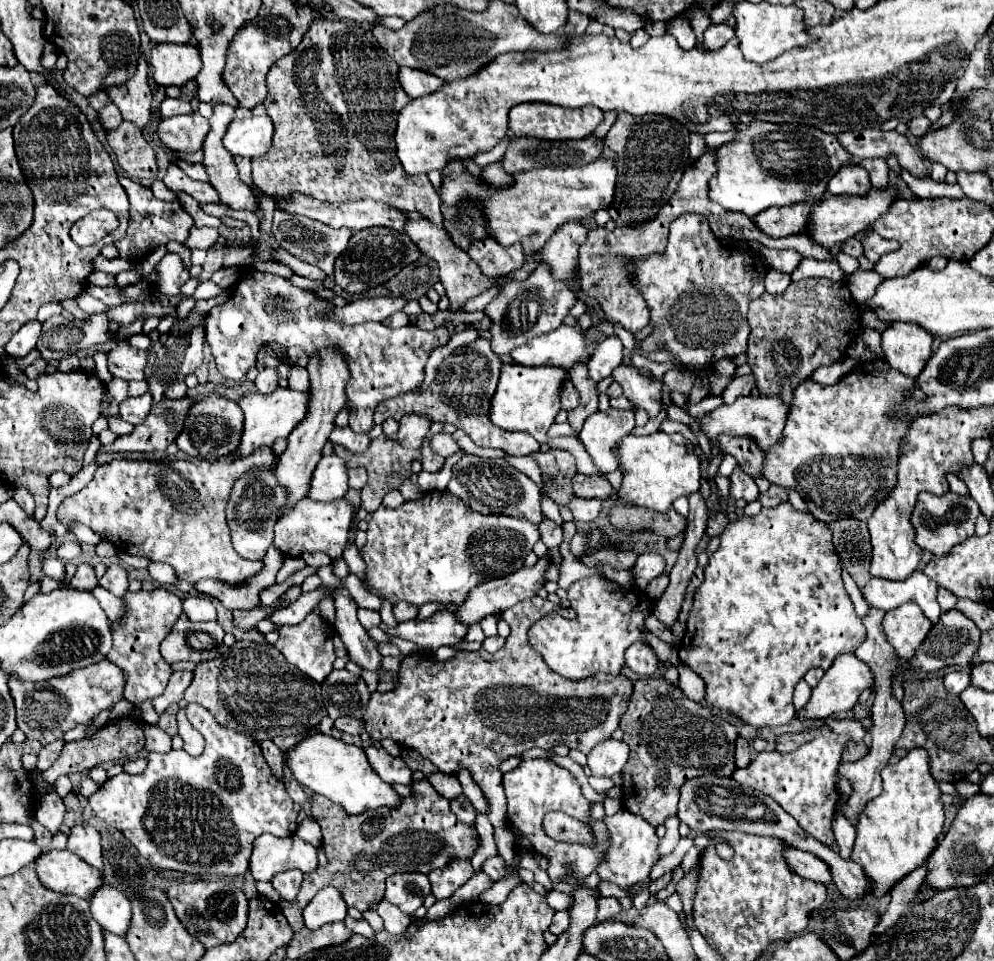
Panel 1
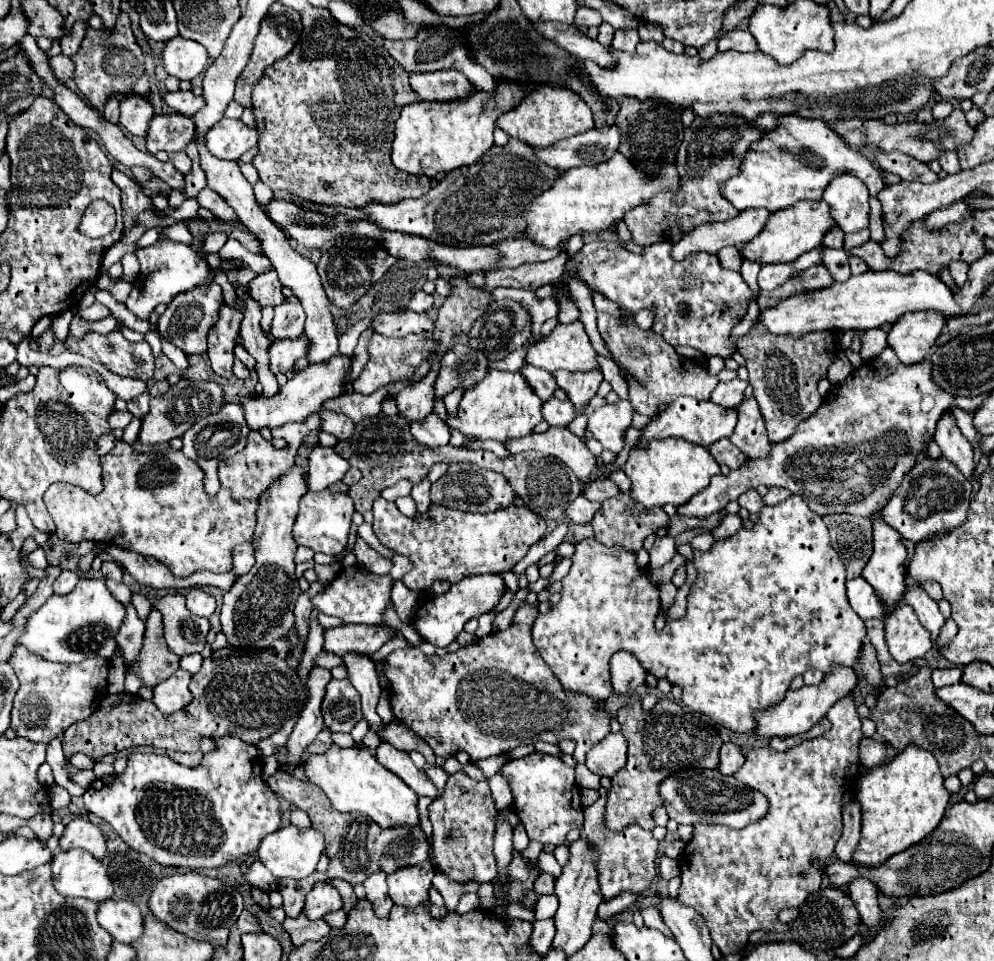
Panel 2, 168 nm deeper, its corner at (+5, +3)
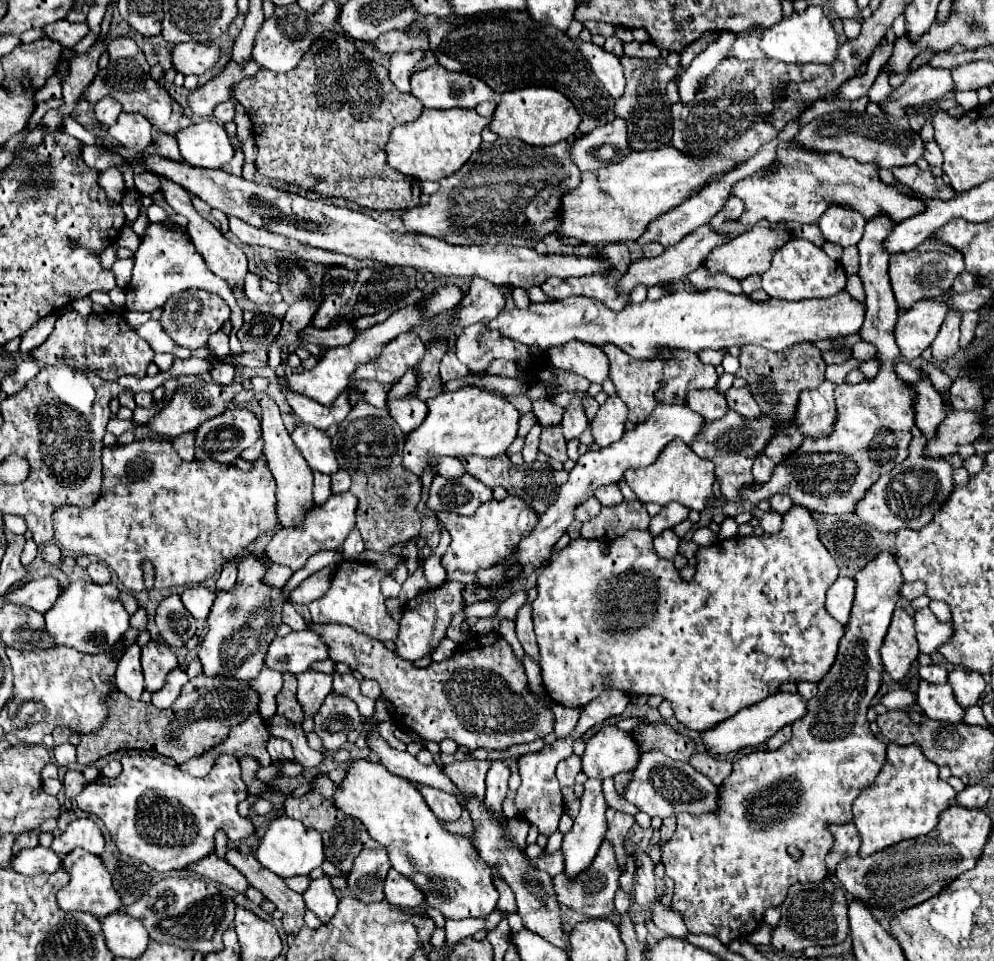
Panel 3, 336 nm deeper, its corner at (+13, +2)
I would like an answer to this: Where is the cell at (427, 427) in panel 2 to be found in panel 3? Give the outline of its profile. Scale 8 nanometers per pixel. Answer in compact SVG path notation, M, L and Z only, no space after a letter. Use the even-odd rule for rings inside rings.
M412 392L404 398L388 400L388 412L396 420L396 424L402 428L402 432L408 434L408 432L412 432L412 428L418 428L424 422L428 408L426 408L426 402L420 400Z

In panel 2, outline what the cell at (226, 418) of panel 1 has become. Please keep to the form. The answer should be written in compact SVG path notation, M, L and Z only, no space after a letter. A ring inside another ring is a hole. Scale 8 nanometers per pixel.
M224 403L224 407L220 407L220 411L216 411L214 415L202 419L202 421L196 421L184 435L182 435L182 453L188 457L188 459L194 459L206 473L206 479L204 479L204 487L210 495L214 495L220 487L218 483L218 477L216 477L216 469L218 469L218 463L236 455L238 451L244 449L246 445L246 437L248 437L250 429L244 421L244 411L240 405L236 403Z

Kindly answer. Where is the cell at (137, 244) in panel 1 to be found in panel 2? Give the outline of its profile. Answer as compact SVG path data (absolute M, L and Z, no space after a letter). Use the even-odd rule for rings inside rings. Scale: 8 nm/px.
M114 171L112 173L112 181L120 187L122 191L122 209L124 209L124 233L130 231L132 227L136 227L136 219L140 213L144 211L152 211L154 215L158 215L158 209L154 207L152 199L148 195L144 195L142 187L130 179L128 175Z

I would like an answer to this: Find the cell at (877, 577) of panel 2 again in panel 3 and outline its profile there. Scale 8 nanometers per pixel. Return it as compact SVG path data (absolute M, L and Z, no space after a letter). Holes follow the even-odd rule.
M882 552L878 554L876 560L872 560L870 564L866 564L856 576L856 598L854 598L854 604L852 604L852 612L850 612L850 620L846 624L846 632L844 632L844 640L840 640L840 646L838 646L838 656L832 664L832 668L828 670L828 674L824 676L824 680L818 682L818 694L816 698L812 698L806 706L806 714L804 718L796 720L792 724L792 738L780 746L778 750L756 750L756 752L750 752L746 756L742 756L738 762L734 762L734 770L732 774L722 782L720 786L720 812L716 814L700 814L700 816L692 816L692 814L680 814L676 816L678 820L678 826L676 826L676 832L672 834L670 840L660 840L658 846L662 850L662 858L660 858L660 864L664 866L666 870L666 876L670 876L674 880L674 894L672 894L672 910L680 912L684 916L684 922L686 922L686 928L688 932L692 934L710 934L710 936L716 936L722 944L728 944L736 938L742 938L742 936L748 936L750 932L754 932L760 924L762 924L762 916L766 912L768 906L780 906L786 898L786 892L792 884L796 882L820 882L824 880L824 858L826 854L832 850L832 832L828 830L828 824L848 824L852 822L852 802L856 800L856 796L860 794L862 788L868 788L874 778L880 774L882 766L886 764L886 744L880 742L872 732L870 732L870 724L866 720L866 712L870 708L870 702L874 700L880 684L882 684L882 674L884 674L884 666L882 666L882 658L880 658L880 648L882 648L882 640L886 636L886 630L890 626L890 618L892 618L892 612L896 608L896 602L900 598L900 584L904 582L904 578L900 576L900 568L896 566L896 560L892 554L888 552ZM788 846L796 846L800 852L802 852L802 858L800 860L794 860L790 854L788 854Z

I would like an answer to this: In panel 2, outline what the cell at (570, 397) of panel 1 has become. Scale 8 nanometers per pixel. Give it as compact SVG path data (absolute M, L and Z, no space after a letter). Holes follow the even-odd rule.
M524 365L520 369L520 373L526 377L526 381L530 383L530 387L534 389L534 393L542 399L542 401L548 401L554 397L554 391L558 389L556 387L556 379L552 379L552 375L544 369L536 369L532 365Z

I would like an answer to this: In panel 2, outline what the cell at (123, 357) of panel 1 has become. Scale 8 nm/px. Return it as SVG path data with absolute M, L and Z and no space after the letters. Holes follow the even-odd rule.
M112 331L108 335L88 333L80 343L68 337L66 347L68 351L90 357L102 363L104 367L108 367L112 373L118 373L124 377L136 377L136 379L148 381L154 373L154 355L150 345L146 341L130 343L124 339L120 331ZM134 357L140 357L142 363L136 363Z

